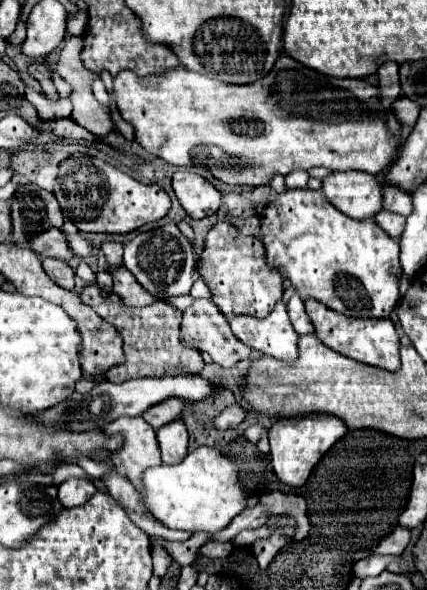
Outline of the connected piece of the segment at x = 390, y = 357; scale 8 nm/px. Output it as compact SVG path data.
M307 299L305 309L307 309L307 315L311 317L311 321L315 325L315 335L319 337L319 341L323 345L331 347L333 351L337 351L345 357L351 357L359 363L373 365L373 367L379 367L379 369L397 371L401 367L399 335L397 335L397 329L395 329L391 319L355 319L355 317L347 317L343 313L337 313L337 311L329 309L327 305L319 303L317 299Z

